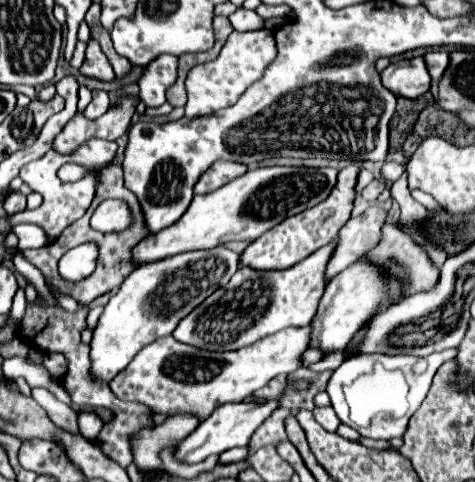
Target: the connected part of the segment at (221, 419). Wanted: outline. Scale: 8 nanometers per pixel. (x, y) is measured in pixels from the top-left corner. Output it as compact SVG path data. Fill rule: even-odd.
M279 398L277 400L243 400L243 402L223 404L207 420L203 420L195 428L195 432L191 436L187 436L187 440L177 444L175 458L183 464L195 464L195 462L203 462L207 456L221 454L229 448L247 446L251 434L263 424L265 418L269 418L269 414L275 408L279 408Z

